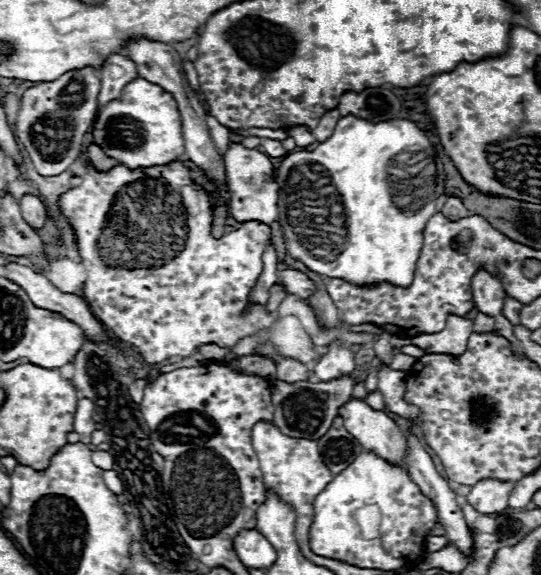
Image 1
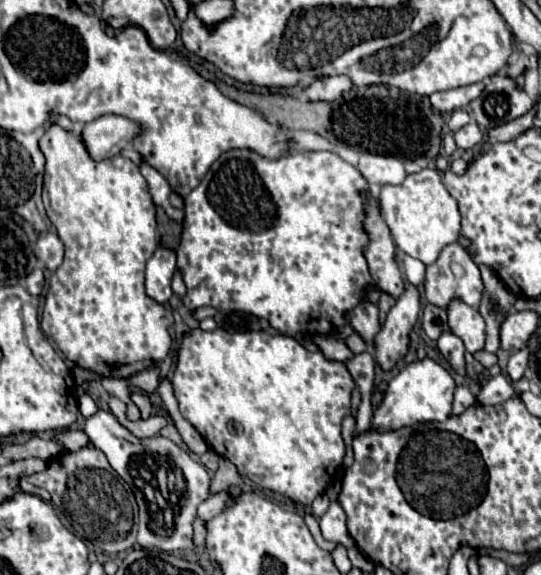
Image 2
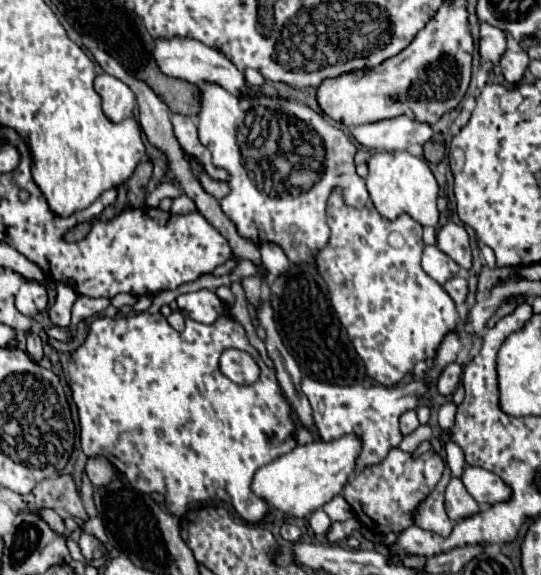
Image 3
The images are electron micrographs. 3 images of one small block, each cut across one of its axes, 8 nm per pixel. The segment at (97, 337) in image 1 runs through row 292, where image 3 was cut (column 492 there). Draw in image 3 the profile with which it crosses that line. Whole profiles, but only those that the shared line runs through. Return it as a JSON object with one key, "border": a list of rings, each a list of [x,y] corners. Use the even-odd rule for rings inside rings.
{"border":[[[482,22],[480,24],[480,64],[496,64],[506,50],[506,32]]]}

